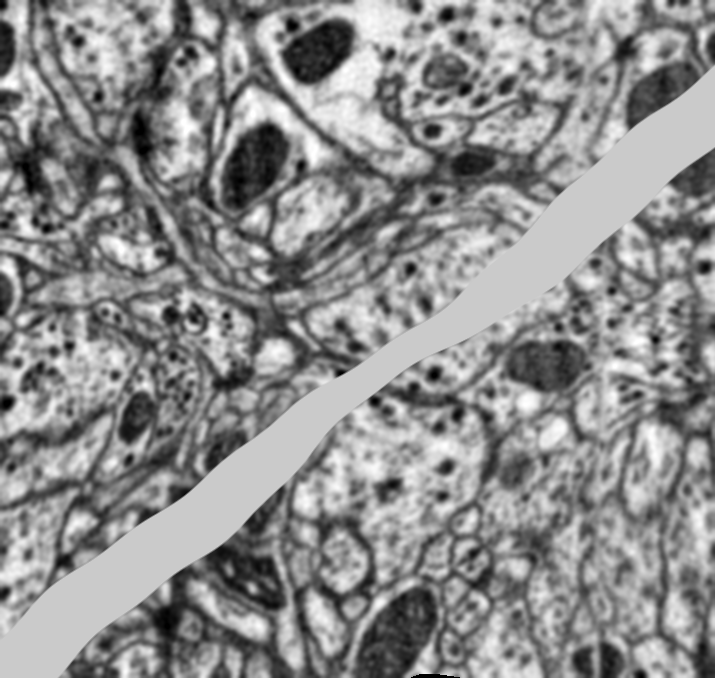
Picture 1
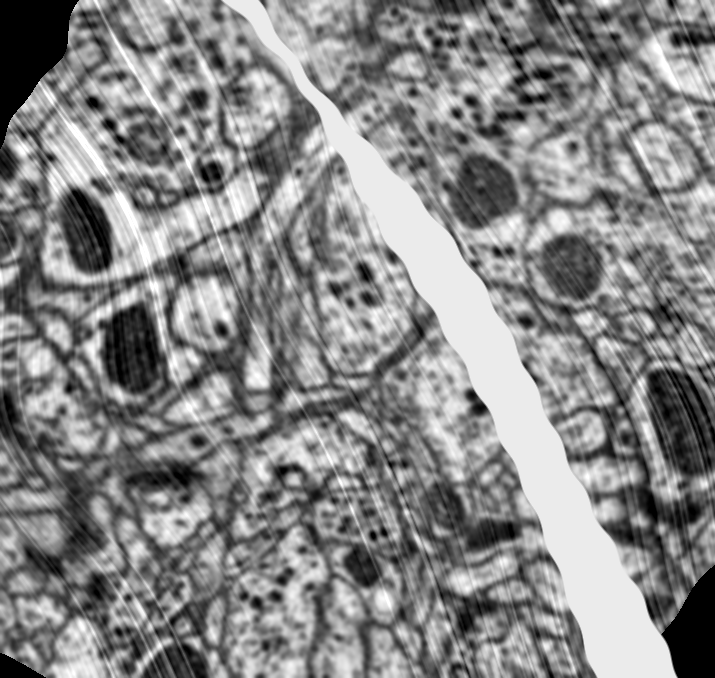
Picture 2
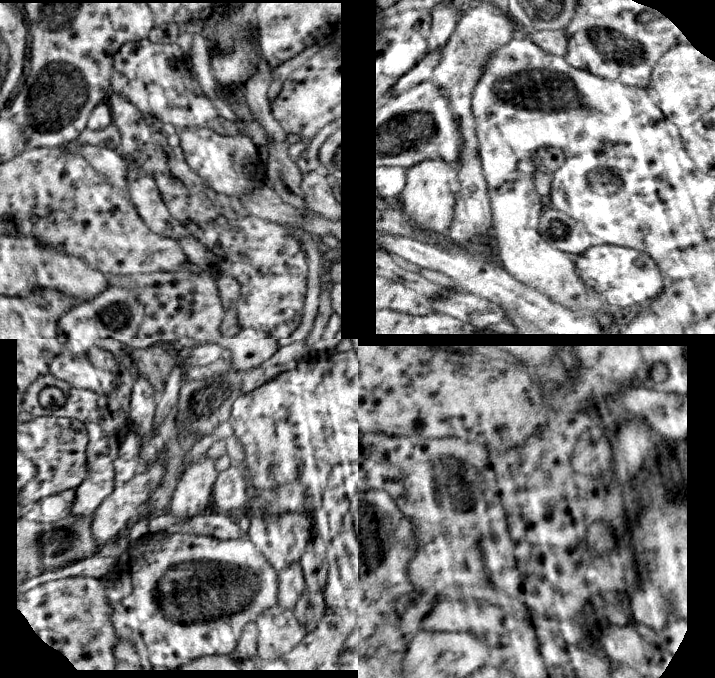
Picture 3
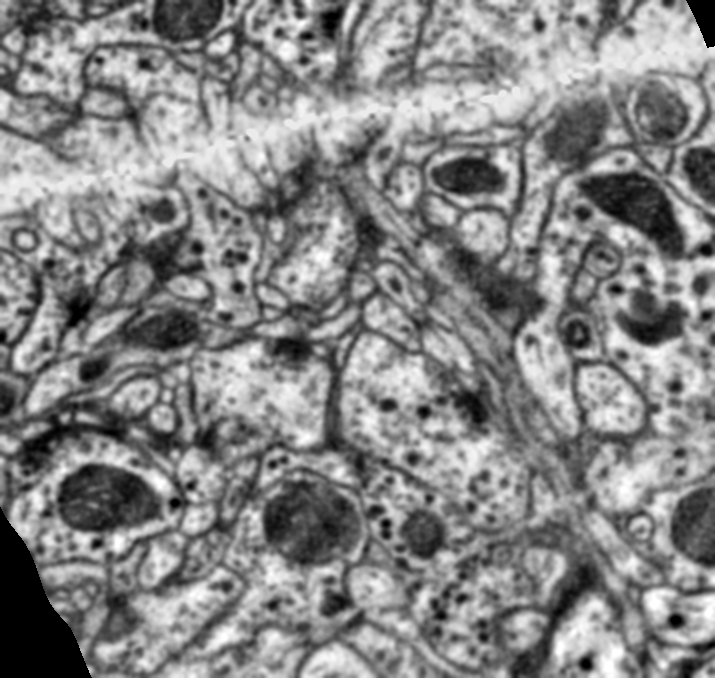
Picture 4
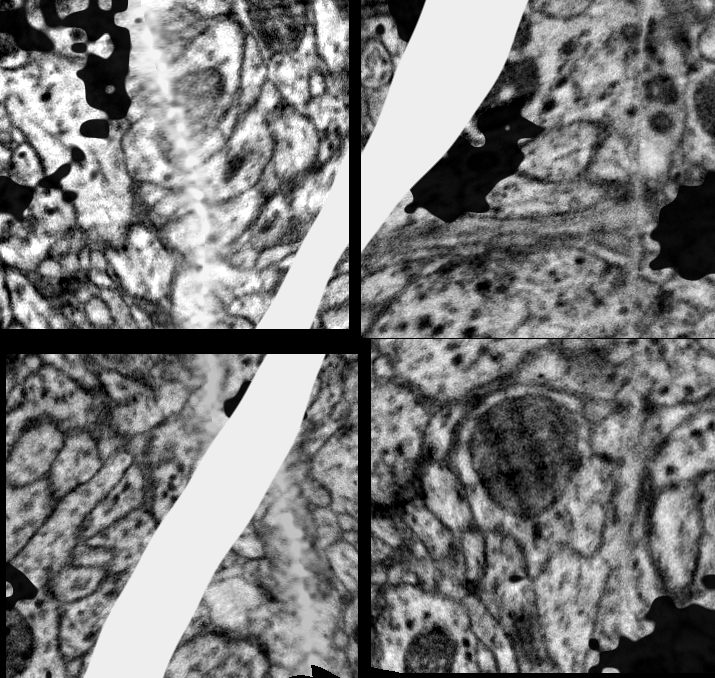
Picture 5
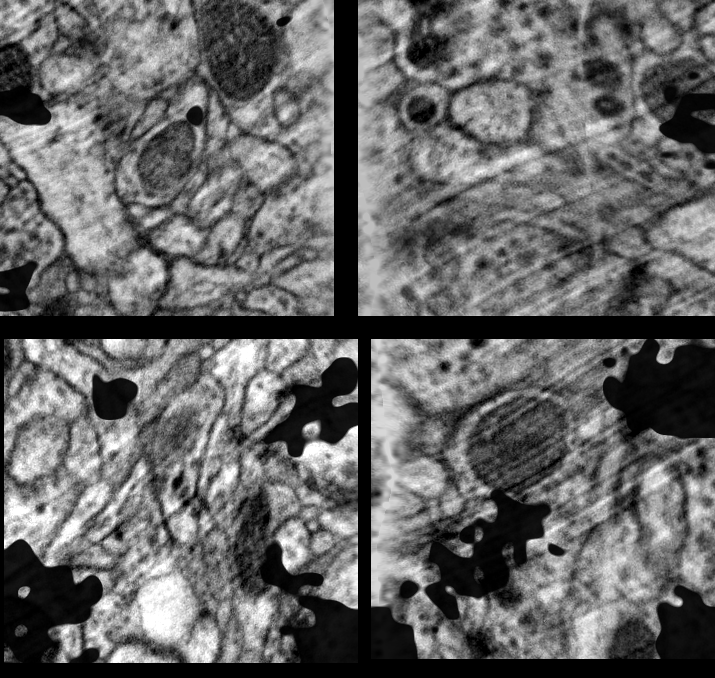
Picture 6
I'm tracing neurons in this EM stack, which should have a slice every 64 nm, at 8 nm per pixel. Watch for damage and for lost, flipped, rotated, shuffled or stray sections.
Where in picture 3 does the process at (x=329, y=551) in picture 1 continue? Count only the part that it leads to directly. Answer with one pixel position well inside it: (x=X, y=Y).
(x=229, y=489)

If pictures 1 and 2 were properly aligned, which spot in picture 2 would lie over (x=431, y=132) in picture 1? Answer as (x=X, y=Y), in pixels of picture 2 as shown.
(x=212, y=173)

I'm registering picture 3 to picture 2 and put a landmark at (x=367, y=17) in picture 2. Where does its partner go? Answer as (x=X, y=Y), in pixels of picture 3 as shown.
(x=647, y=404)

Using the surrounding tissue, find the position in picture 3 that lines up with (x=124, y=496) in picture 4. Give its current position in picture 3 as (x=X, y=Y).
(x=215, y=584)

